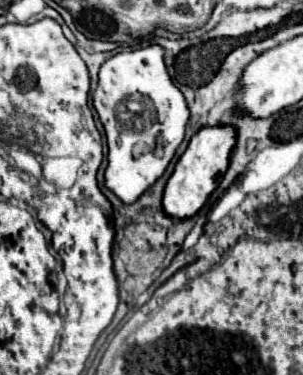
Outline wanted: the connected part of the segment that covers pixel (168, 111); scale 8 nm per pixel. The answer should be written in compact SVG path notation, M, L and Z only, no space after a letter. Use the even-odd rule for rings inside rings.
M149 44L133 52L111 56L99 70L99 86L93 94L93 104L105 126L109 146L105 186L125 204L131 204L163 176L185 138L185 126L191 116L183 92L171 82L163 48Z

